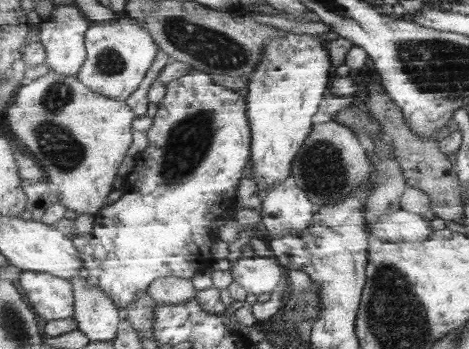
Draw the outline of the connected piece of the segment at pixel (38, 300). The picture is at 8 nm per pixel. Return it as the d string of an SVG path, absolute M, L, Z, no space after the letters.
M23 271L17 283L25 290L26 298L33 303L33 308L47 322L50 320L65 320L76 313L76 297L74 284L70 280L59 278L47 273Z

